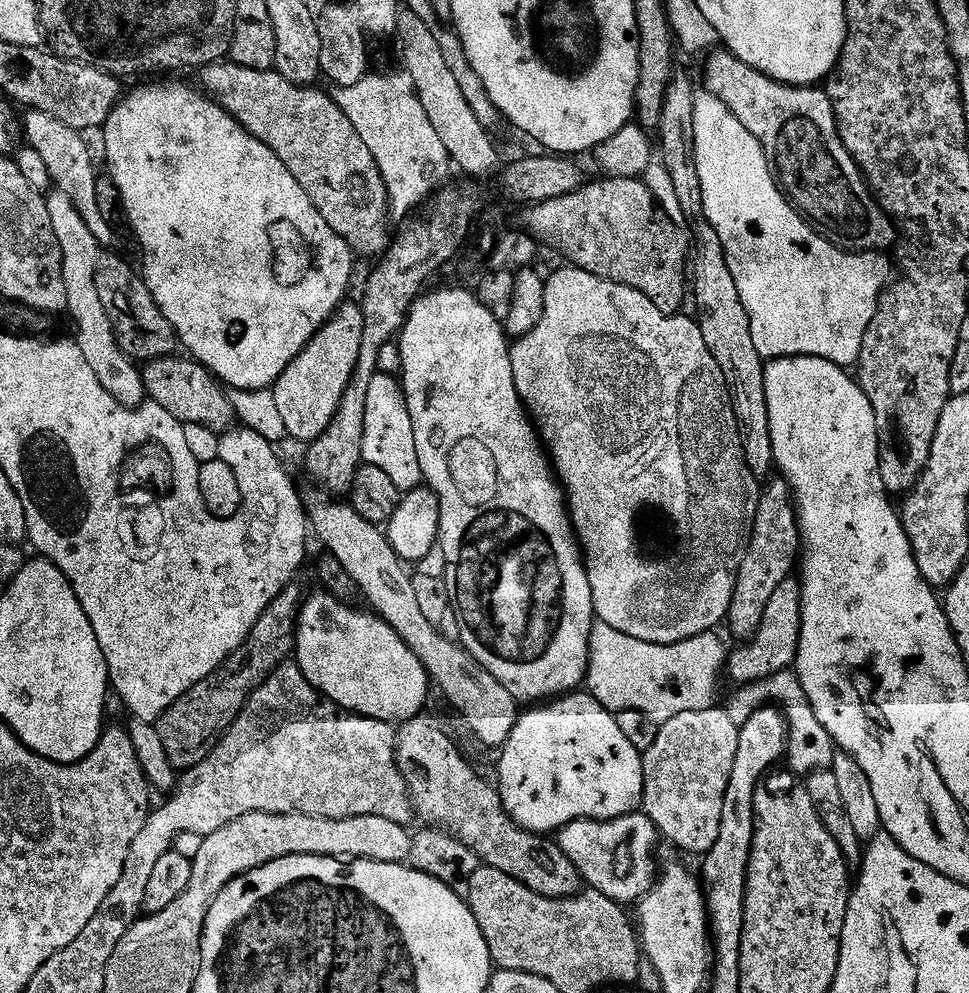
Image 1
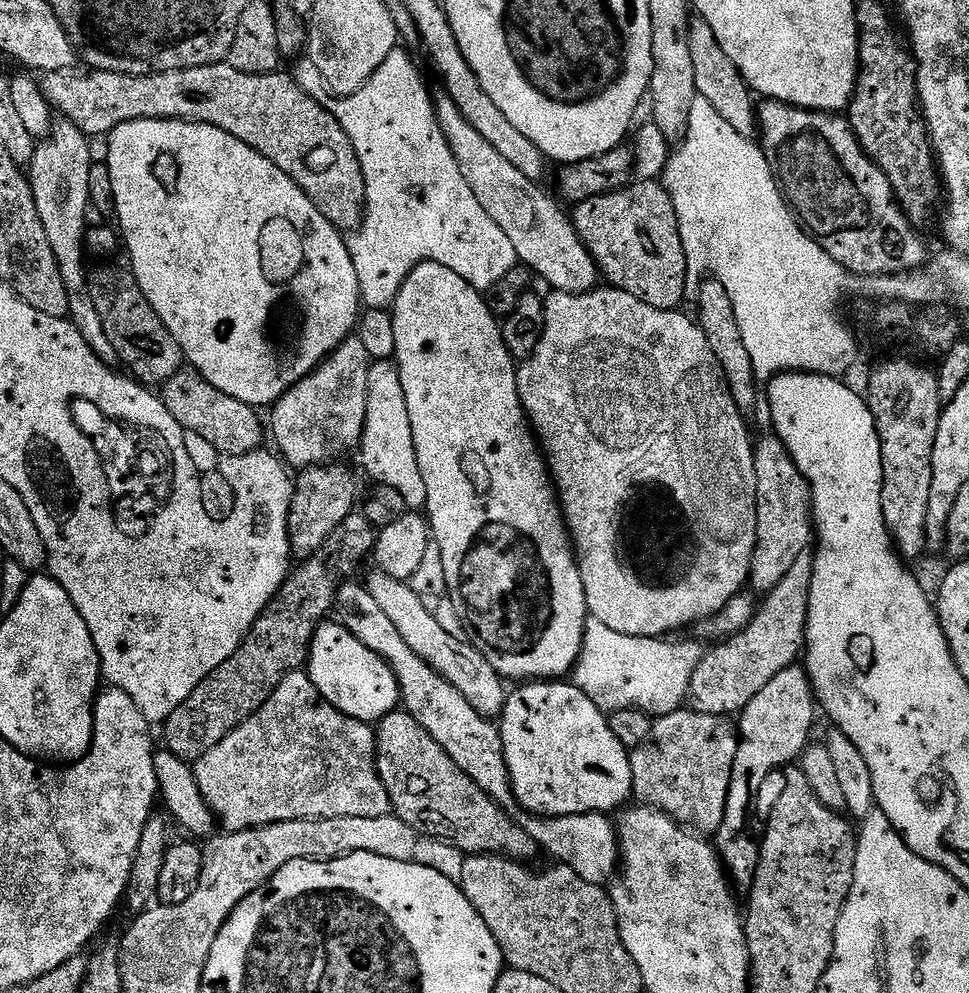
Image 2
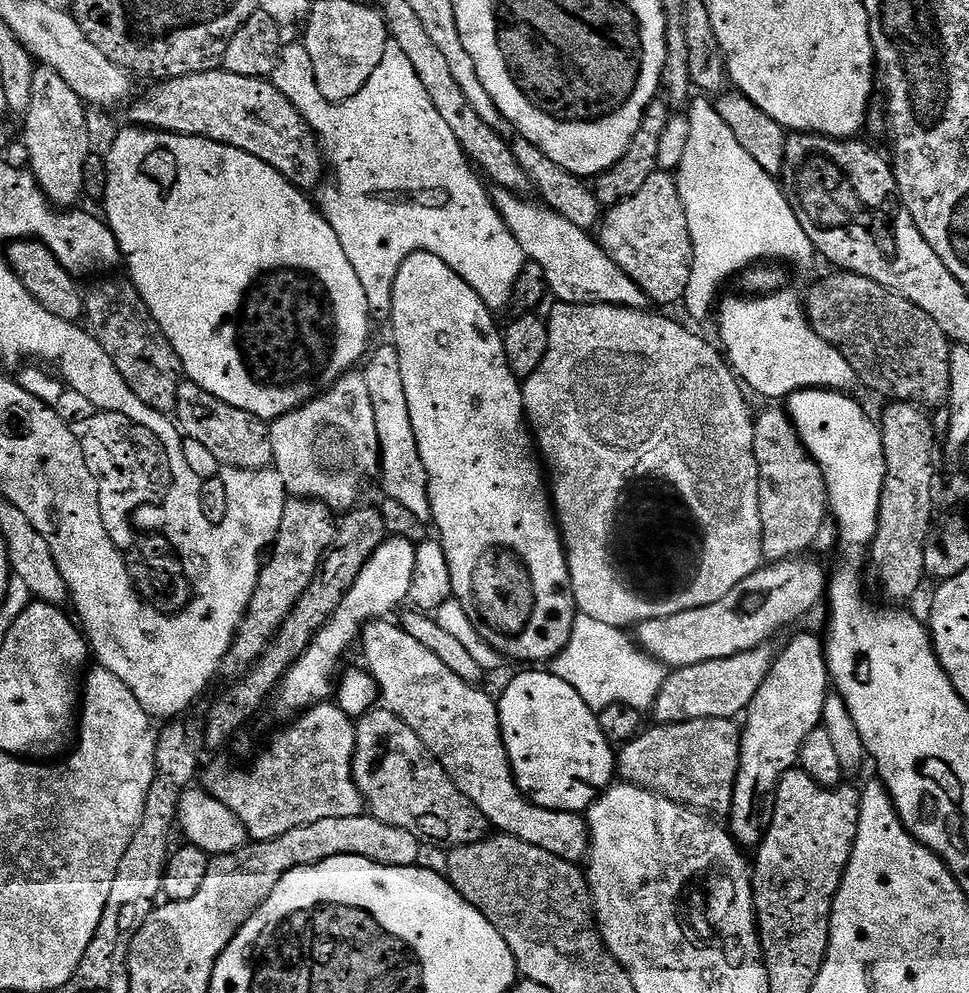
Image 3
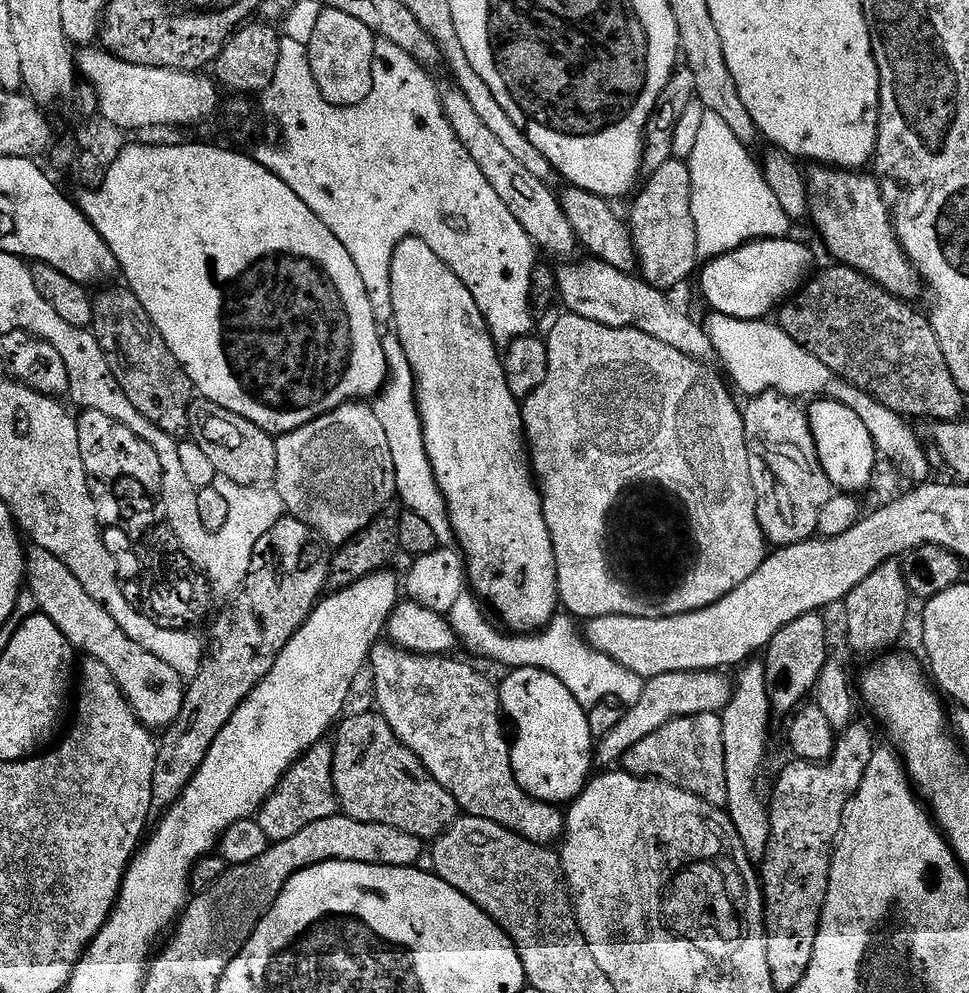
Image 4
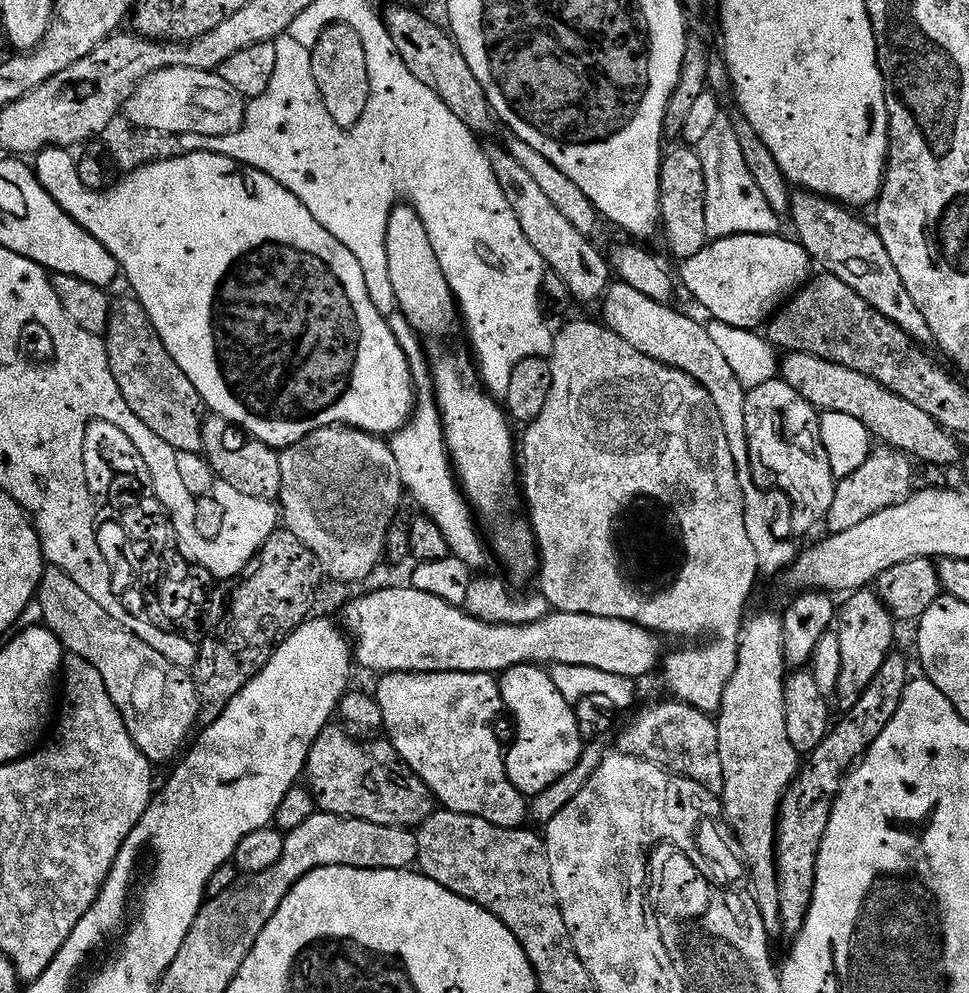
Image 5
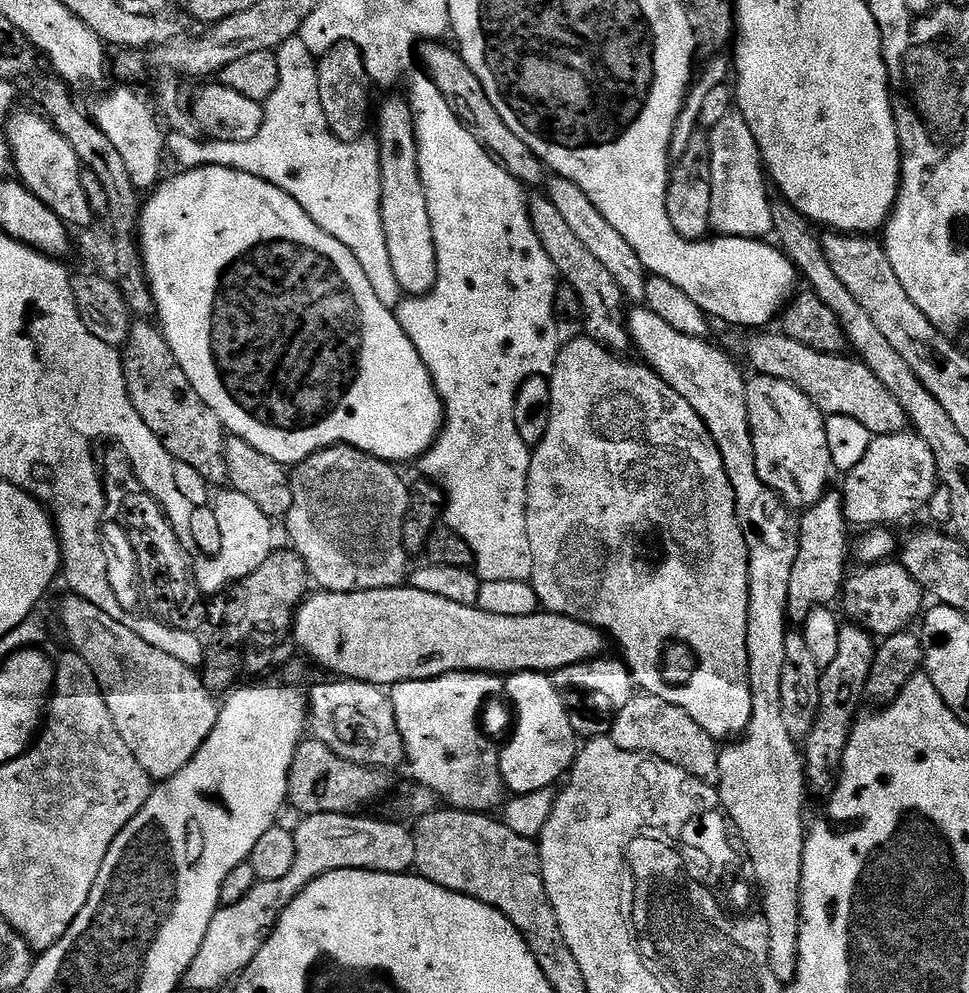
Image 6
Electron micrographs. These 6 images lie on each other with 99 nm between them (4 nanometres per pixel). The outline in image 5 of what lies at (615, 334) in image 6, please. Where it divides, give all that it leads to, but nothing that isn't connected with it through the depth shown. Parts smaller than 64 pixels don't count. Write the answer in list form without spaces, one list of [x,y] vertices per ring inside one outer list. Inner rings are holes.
[[[503,146],[487,149],[490,158],[490,166],[494,170],[494,176],[498,178],[498,184],[506,194],[506,202],[514,206],[514,214],[518,214],[518,222],[522,225],[522,231],[526,233],[526,238],[538,250],[538,254],[543,258],[547,271],[558,274],[562,282],[570,290],[573,301],[584,304],[592,304],[601,299],[607,292],[610,281],[614,273],[610,267],[610,260],[595,248],[593,241],[584,236],[578,230],[574,230],[573,224],[564,217],[556,207],[550,202],[550,197],[546,195],[538,182],[534,182],[533,176],[523,168]]]

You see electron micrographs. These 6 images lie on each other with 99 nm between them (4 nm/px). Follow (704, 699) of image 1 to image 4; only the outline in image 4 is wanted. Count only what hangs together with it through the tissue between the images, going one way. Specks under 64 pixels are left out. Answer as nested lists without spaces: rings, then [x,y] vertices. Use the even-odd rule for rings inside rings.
[[[557,614],[539,632],[509,634],[507,651],[512,657],[507,667],[545,669],[554,674],[554,678],[558,678],[558,682],[562,682],[562,686],[566,686],[566,690],[570,690],[586,710],[611,700],[624,706],[638,702],[638,698],[642,698],[645,677],[634,674],[614,658],[592,648],[575,623],[577,621],[571,615]]]

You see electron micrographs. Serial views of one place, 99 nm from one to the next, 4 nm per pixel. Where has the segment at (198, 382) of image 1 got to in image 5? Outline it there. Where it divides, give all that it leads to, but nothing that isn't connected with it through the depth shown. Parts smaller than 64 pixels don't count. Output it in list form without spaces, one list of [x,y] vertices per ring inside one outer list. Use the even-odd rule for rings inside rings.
[[[215,414],[205,419],[202,438],[203,455],[219,479],[230,482],[230,486],[234,486],[234,490],[239,490],[242,494],[250,494],[250,498],[279,501],[282,466],[277,449],[266,446],[261,440],[255,440],[248,432],[243,432],[235,424],[228,423],[226,418]]]

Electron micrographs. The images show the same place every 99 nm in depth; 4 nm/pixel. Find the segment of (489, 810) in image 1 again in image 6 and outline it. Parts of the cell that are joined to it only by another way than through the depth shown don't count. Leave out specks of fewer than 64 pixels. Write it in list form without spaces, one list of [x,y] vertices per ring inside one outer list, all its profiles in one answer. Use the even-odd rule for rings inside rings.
[[[306,738],[298,746],[290,766],[287,803],[293,804],[304,816],[319,812],[356,814],[361,811],[360,804],[380,800],[387,794],[388,776],[387,771],[367,768],[334,754],[321,740]]]

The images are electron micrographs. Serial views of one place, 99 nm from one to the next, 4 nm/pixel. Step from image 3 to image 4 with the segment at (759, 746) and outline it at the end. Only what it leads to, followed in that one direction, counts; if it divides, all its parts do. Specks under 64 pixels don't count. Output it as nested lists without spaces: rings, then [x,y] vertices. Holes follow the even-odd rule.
[[[812,613],[796,618],[784,626],[765,649],[762,663],[767,670],[772,709],[777,715],[791,715],[815,691],[818,676],[830,658],[828,632],[822,617],[821,613]]]

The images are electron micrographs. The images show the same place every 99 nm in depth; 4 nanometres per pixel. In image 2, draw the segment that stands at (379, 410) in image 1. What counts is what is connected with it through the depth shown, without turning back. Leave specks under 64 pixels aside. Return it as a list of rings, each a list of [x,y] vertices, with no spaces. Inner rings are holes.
[[[373,361],[369,365],[366,422],[360,439],[359,456],[372,482],[390,486],[390,490],[398,490],[398,494],[402,494],[409,509],[420,510],[425,507],[426,481],[422,479],[422,469],[418,466],[418,454],[414,450],[414,430],[410,430],[410,410],[406,410],[406,390],[402,390],[400,371],[393,361]]]

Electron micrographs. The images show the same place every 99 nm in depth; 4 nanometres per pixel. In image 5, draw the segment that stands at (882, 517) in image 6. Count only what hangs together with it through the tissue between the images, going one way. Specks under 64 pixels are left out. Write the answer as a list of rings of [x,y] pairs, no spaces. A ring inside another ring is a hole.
[[[877,447],[866,458],[866,462],[862,462],[862,466],[854,470],[854,474],[837,479],[834,502],[826,517],[827,531],[834,533],[850,530],[853,526],[866,522],[866,518],[878,514],[878,510],[886,510],[911,496],[914,491],[912,467],[914,467],[913,461],[898,449]]]

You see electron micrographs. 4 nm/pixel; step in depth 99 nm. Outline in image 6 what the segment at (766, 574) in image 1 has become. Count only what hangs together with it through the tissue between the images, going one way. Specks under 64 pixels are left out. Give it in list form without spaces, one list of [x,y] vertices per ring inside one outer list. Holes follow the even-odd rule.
[[[759,374],[747,381],[748,386],[748,421],[754,442],[754,458],[758,466],[758,478],[771,488],[789,509],[807,510],[823,499],[829,491],[828,479],[834,476],[830,446],[826,442],[825,415],[790,382],[782,382],[778,378],[770,378]]]

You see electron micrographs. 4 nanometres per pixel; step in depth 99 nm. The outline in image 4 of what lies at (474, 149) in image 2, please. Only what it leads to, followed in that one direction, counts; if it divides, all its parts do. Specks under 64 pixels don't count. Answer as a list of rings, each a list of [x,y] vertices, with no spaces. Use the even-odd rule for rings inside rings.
[[[588,258],[585,261],[585,264],[572,264],[569,268],[562,268],[562,266],[556,268],[556,277],[560,287],[558,300],[561,305],[564,303],[568,307],[565,309],[571,315],[590,318],[590,322],[602,322],[602,326],[637,328],[646,334],[650,334],[650,338],[658,338],[658,342],[666,342],[666,346],[674,346],[674,350],[682,350],[682,354],[693,356],[695,360],[708,362],[713,359],[714,353],[707,327],[703,323],[695,324],[682,309],[675,308],[664,297],[667,295],[661,289],[655,288],[652,284],[647,284],[639,275],[614,270],[614,266],[610,266],[601,260]]]

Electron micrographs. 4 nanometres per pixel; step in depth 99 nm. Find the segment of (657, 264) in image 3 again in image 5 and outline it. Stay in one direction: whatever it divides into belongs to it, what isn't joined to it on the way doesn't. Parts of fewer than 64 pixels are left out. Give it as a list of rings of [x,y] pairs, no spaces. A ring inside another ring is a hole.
[[[679,146],[663,153],[660,161],[660,222],[668,248],[683,262],[710,242],[706,226],[706,178],[702,158],[692,146]]]

